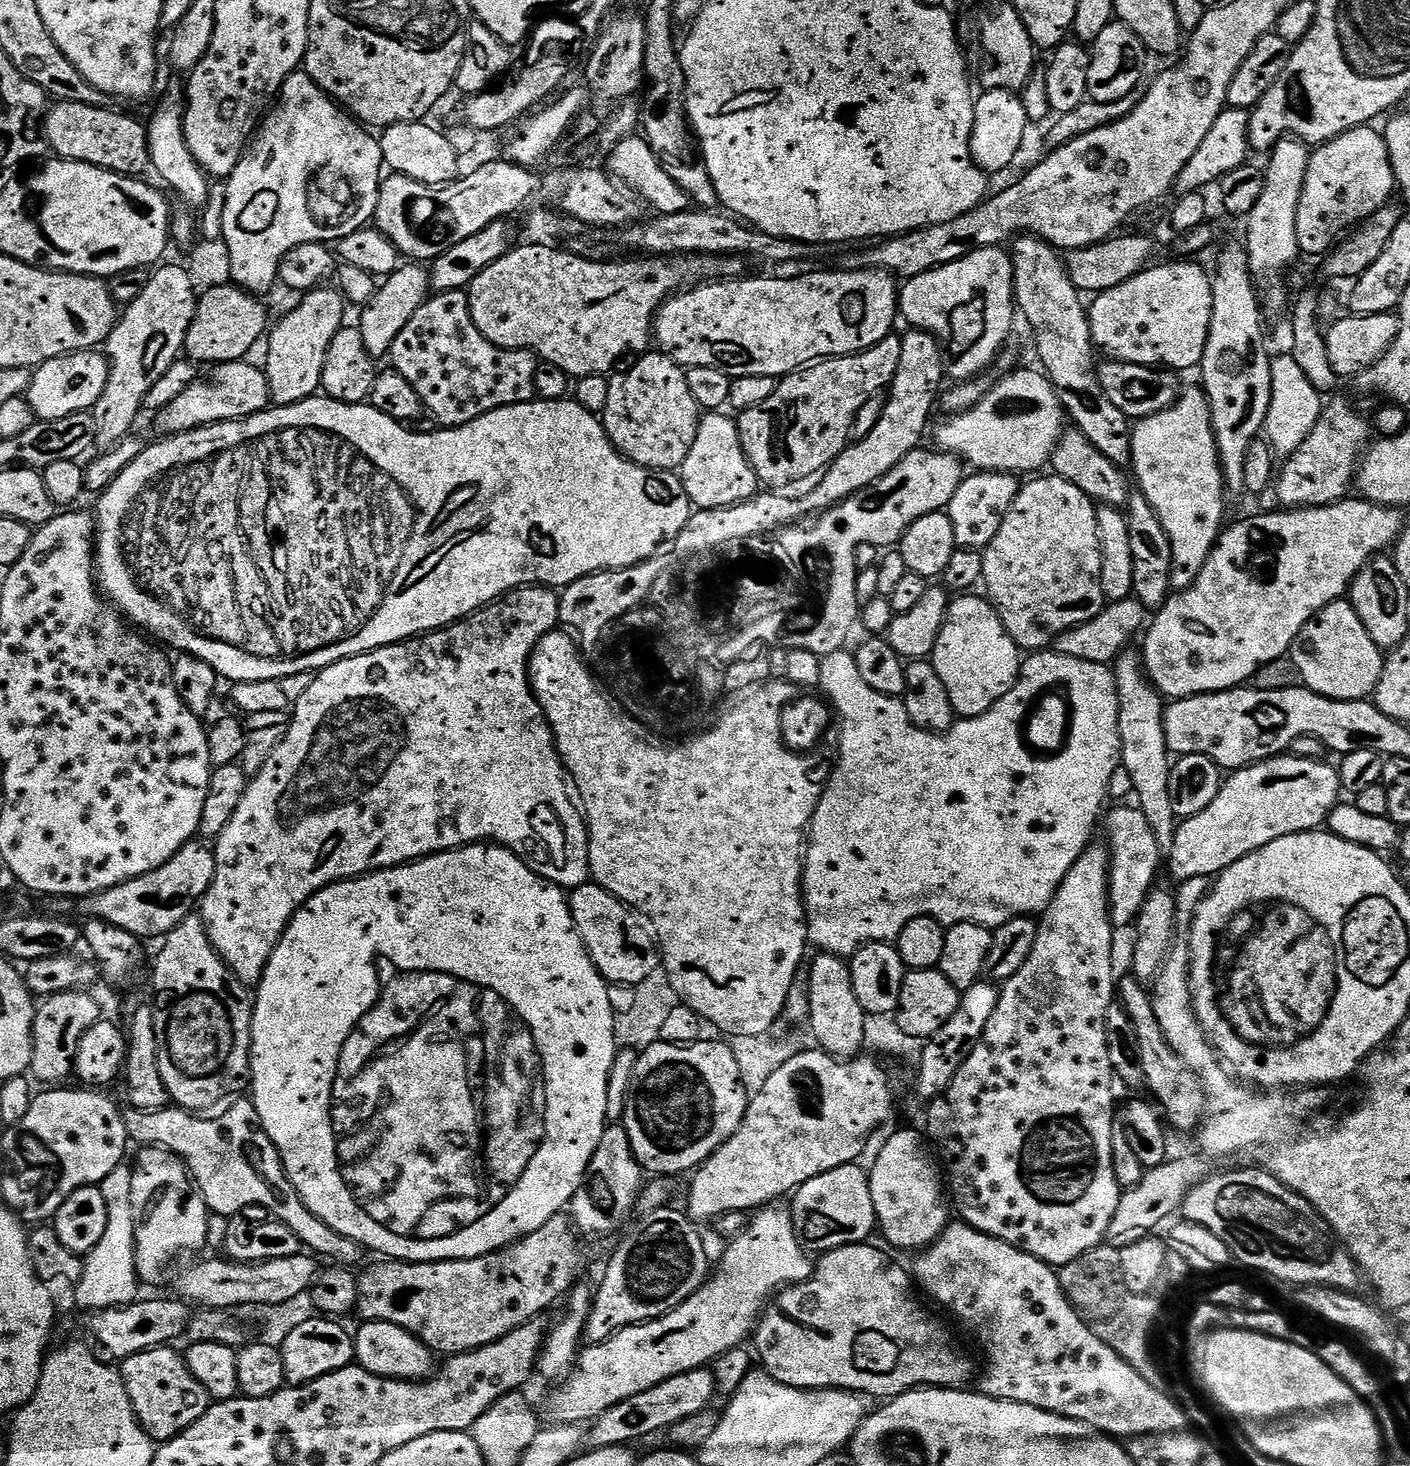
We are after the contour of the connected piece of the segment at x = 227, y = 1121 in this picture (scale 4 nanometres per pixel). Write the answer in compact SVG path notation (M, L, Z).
M242 1096L232 1103L218 1118L199 1116L175 1106L154 1112L142 1112L130 1106L123 1111L123 1122L129 1141L135 1145L165 1148L183 1160L211 1213L230 1218L243 1213L240 1211L248 1206L266 1208L313 1255L330 1256L345 1267L354 1267L362 1255L360 1245L330 1230L302 1202L285 1174L277 1148L260 1126L257 1108L251 1099Z

